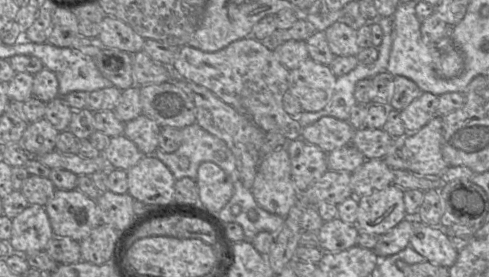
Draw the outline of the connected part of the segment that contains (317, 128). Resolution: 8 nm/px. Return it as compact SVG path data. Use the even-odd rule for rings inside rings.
M322 117L302 129L304 141L331 152L352 144L355 129L348 121L334 117Z

